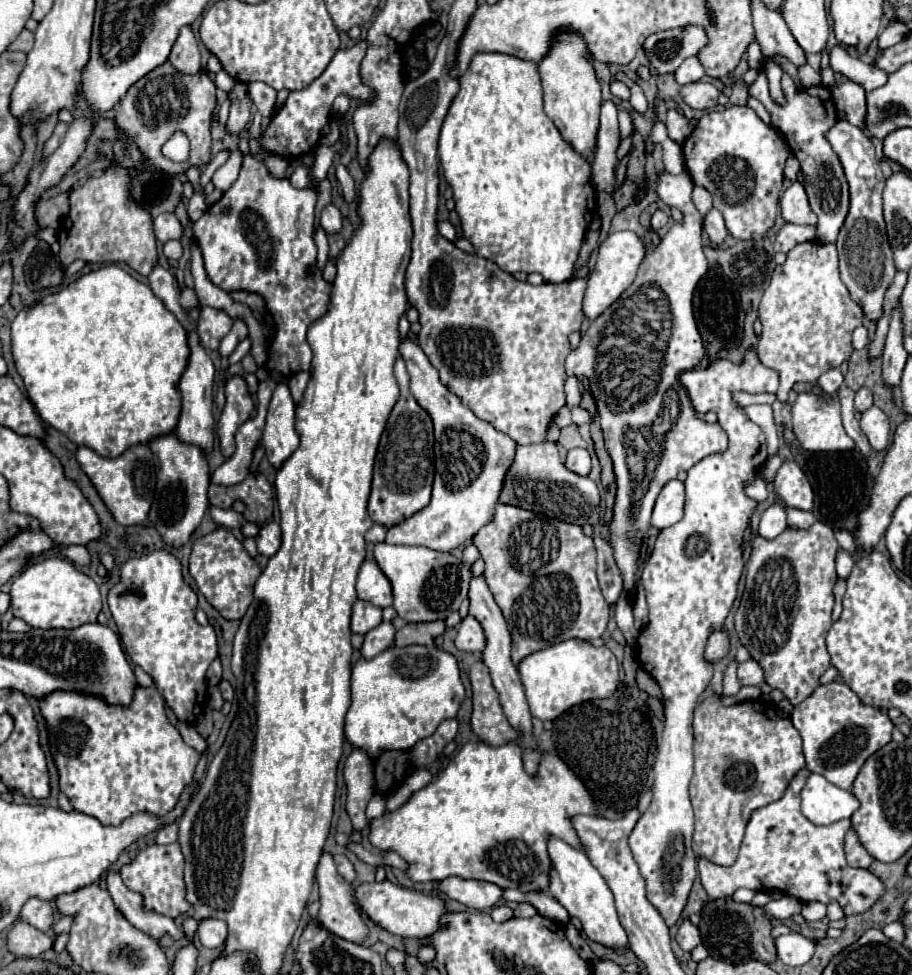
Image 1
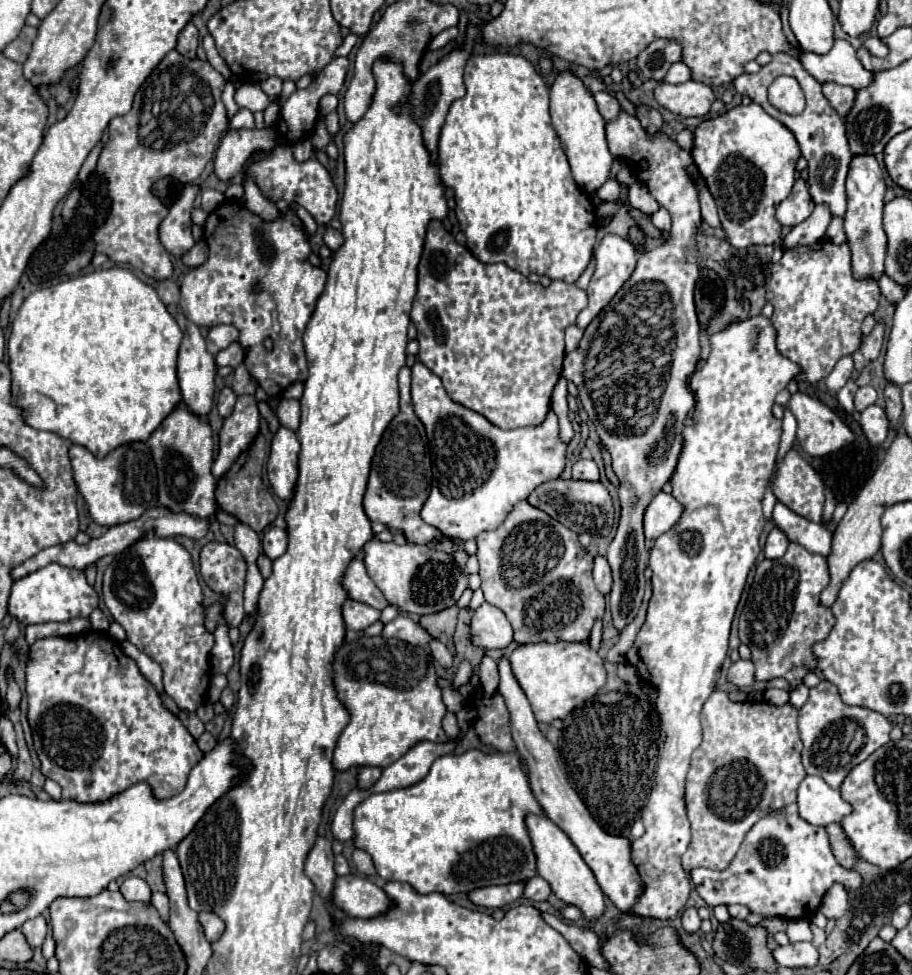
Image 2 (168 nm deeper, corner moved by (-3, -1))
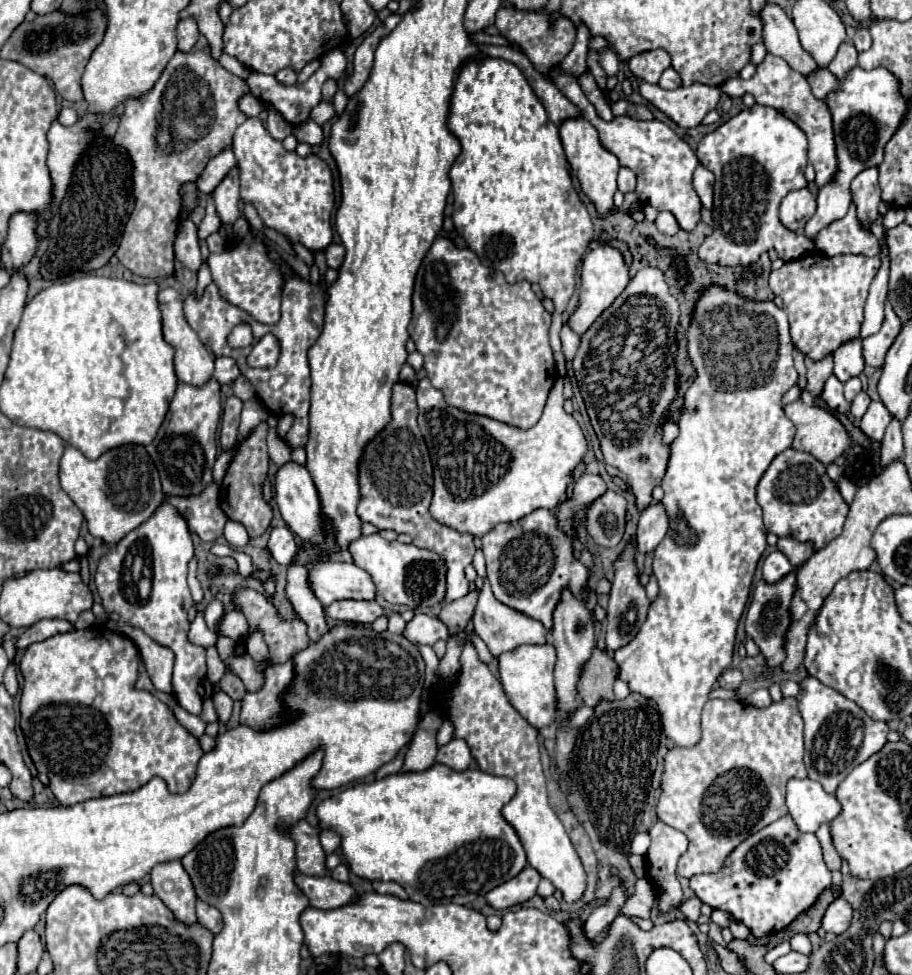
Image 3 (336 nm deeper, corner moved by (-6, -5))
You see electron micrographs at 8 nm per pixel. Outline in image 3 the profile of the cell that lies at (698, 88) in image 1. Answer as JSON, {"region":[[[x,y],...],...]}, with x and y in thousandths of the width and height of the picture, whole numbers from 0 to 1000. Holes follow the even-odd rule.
{"region":[[[703,84],[701,96],[707,103],[712,103],[718,111],[723,111],[727,117],[731,117],[747,131],[766,129],[771,119],[784,113],[791,101],[791,94],[784,88],[773,88],[773,86],[729,92],[720,86]]]}

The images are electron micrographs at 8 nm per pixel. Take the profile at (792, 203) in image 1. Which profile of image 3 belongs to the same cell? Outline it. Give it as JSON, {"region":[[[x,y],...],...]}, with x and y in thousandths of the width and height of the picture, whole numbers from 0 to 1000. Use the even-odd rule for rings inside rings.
{"region":[[[870,195],[856,207],[856,228],[870,238],[878,238],[885,226],[894,219],[894,201],[885,195]]]}

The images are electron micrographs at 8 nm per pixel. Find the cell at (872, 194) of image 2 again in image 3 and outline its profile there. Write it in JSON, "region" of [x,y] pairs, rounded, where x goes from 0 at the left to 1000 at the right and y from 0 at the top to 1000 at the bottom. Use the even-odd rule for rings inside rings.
{"region":[[[951,172],[940,178],[933,187],[935,207],[940,209],[940,222],[951,234],[953,230],[964,226],[964,209],[966,209],[966,195],[962,187],[962,172]]]}

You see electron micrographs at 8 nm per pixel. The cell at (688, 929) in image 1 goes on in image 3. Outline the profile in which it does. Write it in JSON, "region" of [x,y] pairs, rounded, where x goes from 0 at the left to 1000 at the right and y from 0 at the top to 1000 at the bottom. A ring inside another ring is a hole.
{"region":[[[760,919],[760,921],[755,921],[755,923],[749,923],[749,927],[745,929],[745,933],[753,939],[753,944],[758,944],[758,946],[762,946],[764,942],[766,942],[766,931],[769,931],[769,923],[764,921],[764,919]]]}

